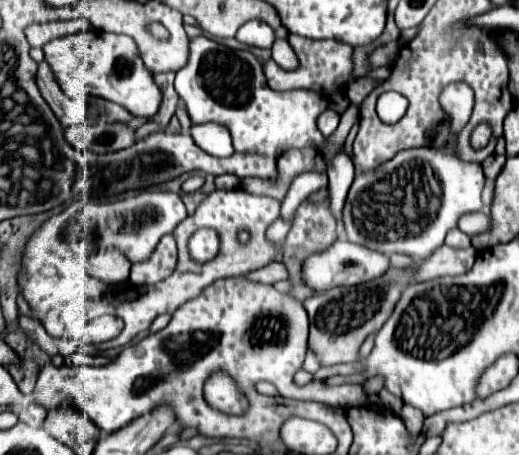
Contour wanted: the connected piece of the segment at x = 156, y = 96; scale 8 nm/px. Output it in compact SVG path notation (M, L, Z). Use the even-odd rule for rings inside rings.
M87 30L63 38L55 38L49 44L43 46L45 60L51 66L59 86L65 94L93 94L111 102L121 104L127 108L133 116L145 116L151 118L161 104L161 90L153 80L153 74L145 68L137 44L129 36L117 36L107 34L101 30ZM59 52L69 52L67 58L67 74L59 76Z

